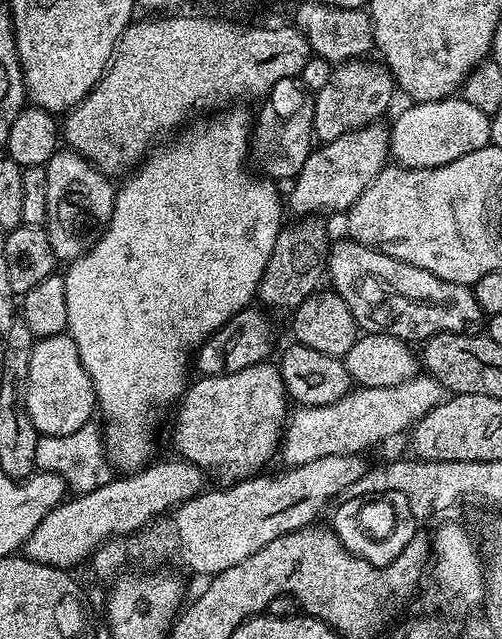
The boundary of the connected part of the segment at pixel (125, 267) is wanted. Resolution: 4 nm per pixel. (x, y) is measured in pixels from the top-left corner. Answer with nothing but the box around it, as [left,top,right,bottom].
[63,110,283,472]

